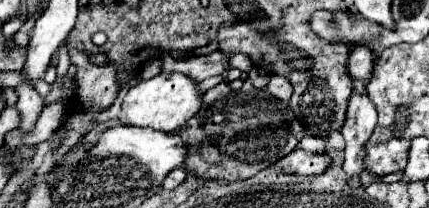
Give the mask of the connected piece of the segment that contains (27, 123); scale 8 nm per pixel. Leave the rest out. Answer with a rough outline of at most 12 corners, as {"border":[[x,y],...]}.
{"border":[[30,83],[16,87],[22,131],[32,131],[44,107]]}

